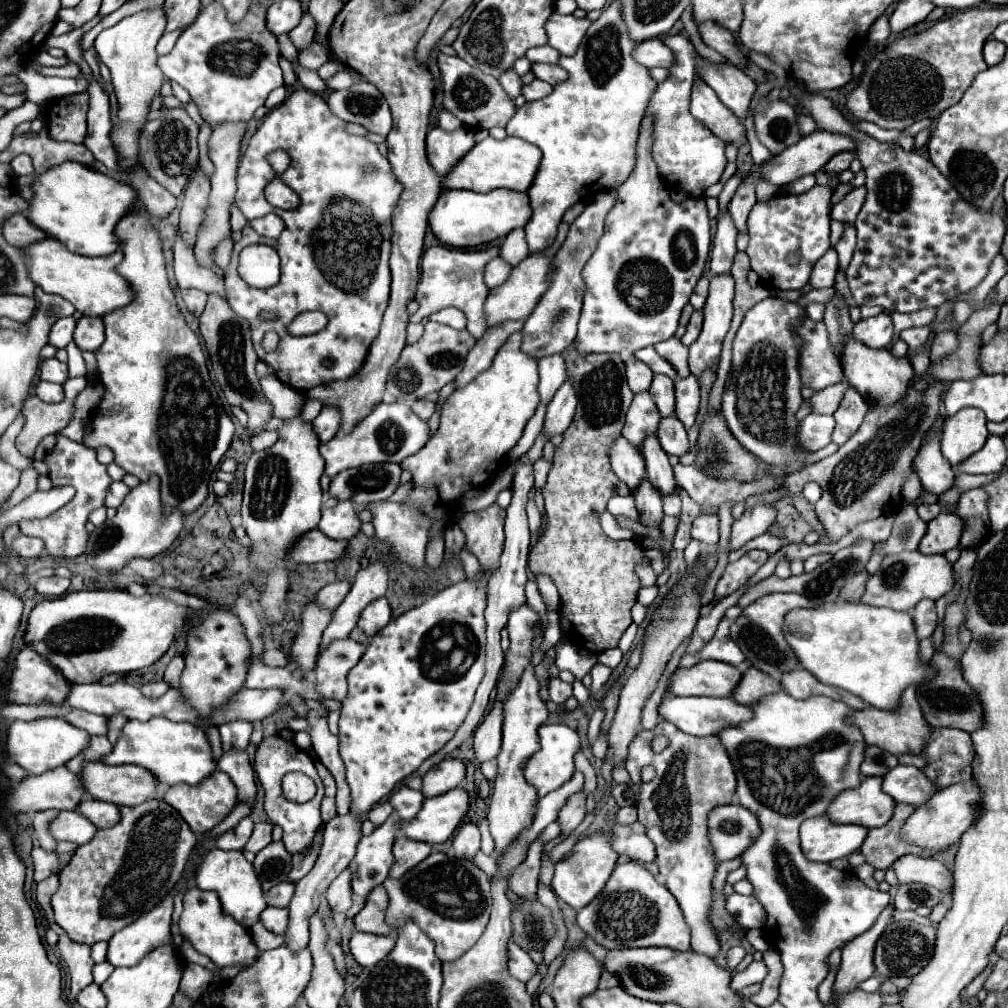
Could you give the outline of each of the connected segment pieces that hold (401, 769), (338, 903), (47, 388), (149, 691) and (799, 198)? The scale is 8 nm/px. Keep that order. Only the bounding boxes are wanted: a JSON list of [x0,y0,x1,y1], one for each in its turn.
[[340,581,486,815],[326,869,352,913],[36,381,64,403],[142,681,170,699],[748,187,832,289]]

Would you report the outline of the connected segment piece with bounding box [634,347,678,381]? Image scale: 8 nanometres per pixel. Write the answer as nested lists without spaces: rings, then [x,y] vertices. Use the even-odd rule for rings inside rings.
[[[644,347],[644,349],[640,349],[640,351],[636,351],[634,353],[640,361],[644,361],[654,373],[664,373],[664,375],[668,375],[672,381],[676,381],[678,379],[678,373],[676,373],[676,369],[664,359],[664,357],[660,357],[658,353],[656,353],[656,349],[654,347]]]

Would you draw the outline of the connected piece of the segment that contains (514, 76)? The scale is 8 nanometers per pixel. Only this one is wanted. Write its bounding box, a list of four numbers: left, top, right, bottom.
[498,69,522,99]

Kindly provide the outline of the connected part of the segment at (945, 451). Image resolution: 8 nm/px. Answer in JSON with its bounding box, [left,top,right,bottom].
[940,407,988,467]

